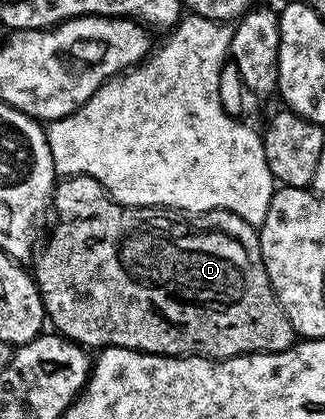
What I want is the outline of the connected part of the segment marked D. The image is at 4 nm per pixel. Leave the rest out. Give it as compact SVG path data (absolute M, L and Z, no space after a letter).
M69 176L55 185L53 197L53 224L55 229L47 240L47 248L40 247L33 257L33 279L43 299L46 319L64 340L72 340L88 350L104 348L128 348L148 352L154 356L203 356L207 360L232 360L249 352L280 352L296 343L297 333L284 314L269 282L269 274L263 265L259 249L259 233L256 225L245 222L229 210L213 210L198 214L176 214L171 210L153 208L124 208L112 200L97 181L88 176Z

